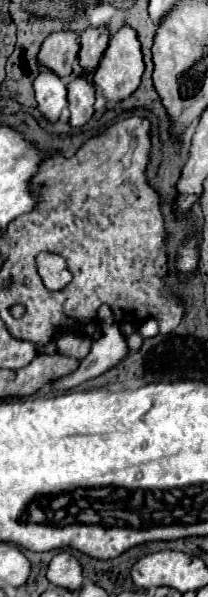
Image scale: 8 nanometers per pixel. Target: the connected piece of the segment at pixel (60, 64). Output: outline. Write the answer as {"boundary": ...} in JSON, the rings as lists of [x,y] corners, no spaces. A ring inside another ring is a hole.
{"boundary":[[[56,32],[54,36],[48,36],[48,40],[44,40],[38,54],[38,66],[48,68],[60,78],[66,78],[76,70],[78,52],[80,44],[74,32]]]}

